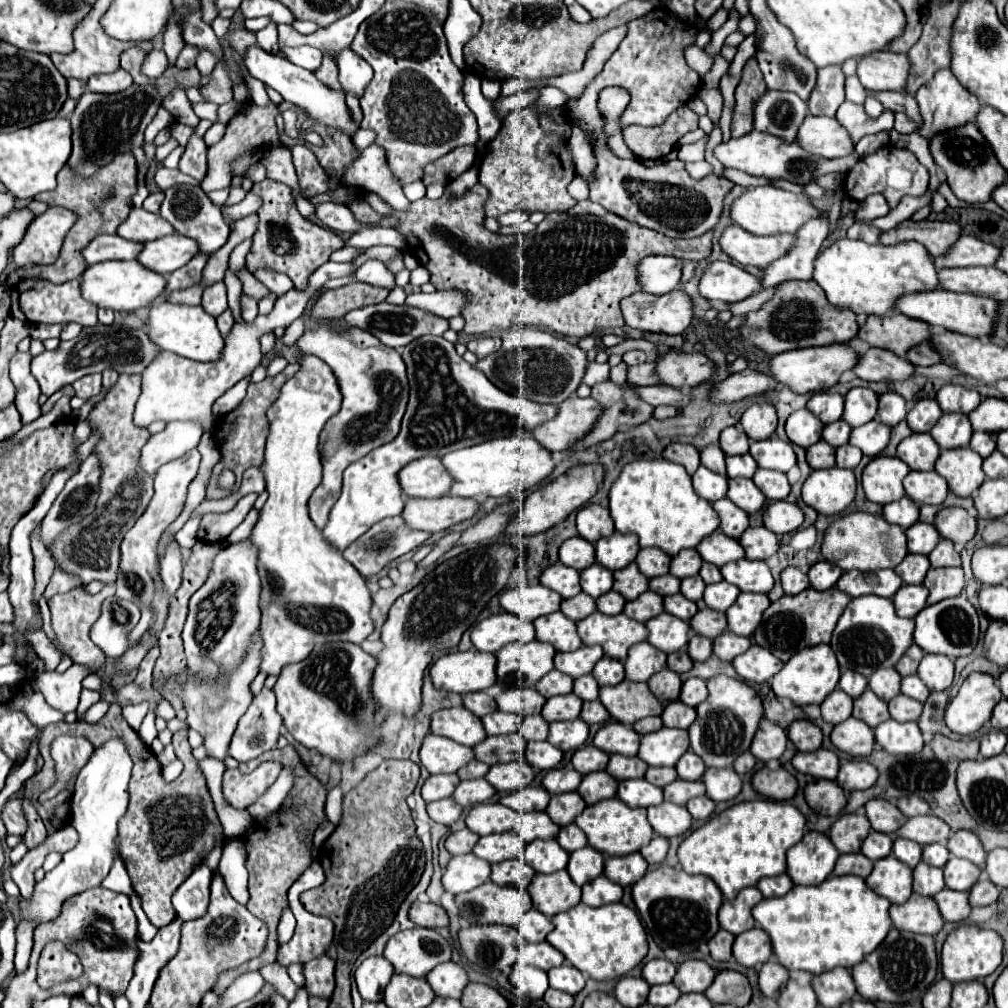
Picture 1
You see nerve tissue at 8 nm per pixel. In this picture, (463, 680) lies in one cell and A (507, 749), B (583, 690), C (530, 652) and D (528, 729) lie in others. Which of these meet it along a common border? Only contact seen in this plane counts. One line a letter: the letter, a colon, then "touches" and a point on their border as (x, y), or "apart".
A: apart
B: apart
C: touches (495, 668)
D: apart

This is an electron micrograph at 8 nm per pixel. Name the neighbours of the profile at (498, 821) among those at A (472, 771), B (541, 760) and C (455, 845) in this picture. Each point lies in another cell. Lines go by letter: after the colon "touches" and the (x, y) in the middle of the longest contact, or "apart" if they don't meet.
A: apart
B: apart
C: touches (472, 831)

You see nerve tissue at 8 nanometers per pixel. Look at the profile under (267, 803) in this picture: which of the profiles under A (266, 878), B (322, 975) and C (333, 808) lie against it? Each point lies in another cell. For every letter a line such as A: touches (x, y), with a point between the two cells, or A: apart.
A: touches (286, 795)
B: apart
C: apart

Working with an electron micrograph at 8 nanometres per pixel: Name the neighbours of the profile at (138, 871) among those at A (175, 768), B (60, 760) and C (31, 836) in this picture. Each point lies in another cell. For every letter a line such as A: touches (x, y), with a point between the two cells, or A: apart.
A: touches (171, 780)
B: touches (54, 765)
C: touches (37, 813)

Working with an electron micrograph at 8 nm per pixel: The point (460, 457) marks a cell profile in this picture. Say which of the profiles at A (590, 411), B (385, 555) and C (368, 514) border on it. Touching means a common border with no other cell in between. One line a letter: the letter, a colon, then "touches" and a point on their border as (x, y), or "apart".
A: touches (541, 444)
B: apart
C: touches (469, 446)

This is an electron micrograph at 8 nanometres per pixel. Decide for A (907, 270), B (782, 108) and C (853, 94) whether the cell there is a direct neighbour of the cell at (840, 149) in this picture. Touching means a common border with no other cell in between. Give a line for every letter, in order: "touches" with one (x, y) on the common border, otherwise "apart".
A: apart
B: touches (799, 126)
C: apart

